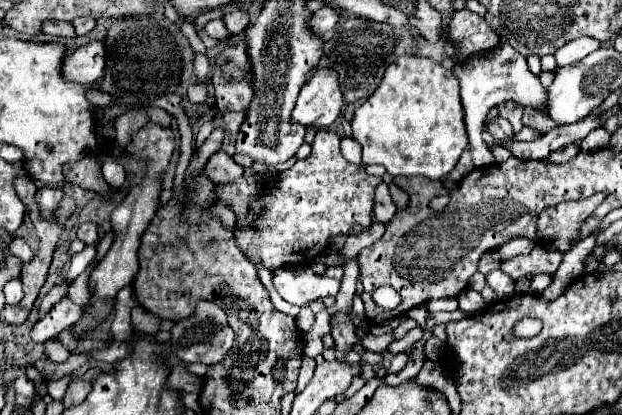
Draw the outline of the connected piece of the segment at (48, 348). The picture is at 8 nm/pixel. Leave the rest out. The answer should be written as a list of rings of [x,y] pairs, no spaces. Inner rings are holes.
[[[55,340],[43,342],[43,348],[45,348],[45,354],[47,354],[47,358],[51,362],[57,362],[59,364],[59,362],[65,362],[69,358],[69,350],[63,344],[55,342]]]

